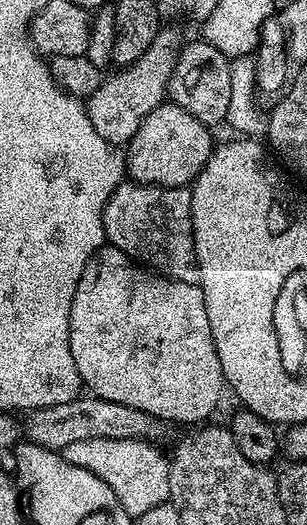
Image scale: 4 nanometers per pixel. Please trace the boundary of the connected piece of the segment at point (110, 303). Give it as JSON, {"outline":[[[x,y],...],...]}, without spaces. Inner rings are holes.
{"outline":[[[106,244],[106,245],[104,245],[104,246],[100,246],[100,248],[98,248],[98,249],[97,249],[97,250],[96,250],[96,251],[95,251],[95,252],[94,252],[94,254],[93,254],[93,255],[91,255],[91,256],[90,256],[90,258],[89,258],[89,259],[88,259],[88,260],[87,260],[87,268],[83,268],[83,276],[79,276],[79,284],[78,284],[78,285],[77,285],[77,287],[76,287],[76,288],[75,288],[75,296],[74,296],[74,297],[73,297],[73,299],[72,299],[72,300],[71,300],[71,316],[70,316],[70,317],[69,317],[69,343],[70,343],[70,344],[71,344],[71,360],[75,360],[75,368],[76,368],[76,369],[77,369],[77,371],[78,371],[78,372],[79,372],[79,376],[80,376],[80,377],[81,377],[81,385],[82,385],[82,387],[84,387],[84,389],[85,389],[85,390],[86,390],[86,391],[88,391],[88,393],[89,393],[89,394],[90,394],[90,395],[92,395],[92,397],[95,397],[95,398],[102,398],[102,399],[103,399],[103,400],[111,400],[111,401],[112,401],[112,402],[114,402],[114,403],[115,403],[115,404],[123,404],[123,405],[124,405],[124,406],[126,406],[126,407],[127,407],[127,408],[139,408],[139,412],[147,412],[147,413],[148,413],[148,414],[150,414],[150,415],[151,415],[151,416],[155,416],[155,417],[156,417],[156,418],[162,418],[162,419],[163,419],[163,420],[164,420],[164,421],[165,421],[165,423],[166,423],[166,424],[173,424],[173,422],[201,422],[201,421],[202,421],[202,422],[201,422],[201,423],[204,423],[204,422],[205,422],[205,421],[206,421],[206,420],[209,420],[209,419],[205,419],[205,420],[204,420],[204,418],[209,418],[209,417],[211,417],[211,416],[212,416],[212,414],[213,414],[213,409],[215,409],[215,408],[216,408],[216,406],[217,406],[217,405],[219,405],[219,404],[220,404],[220,402],[221,402],[221,390],[222,390],[222,391],[224,391],[224,390],[225,390],[225,389],[226,389],[226,385],[225,385],[225,377],[224,377],[224,376],[223,376],[223,368],[222,368],[222,367],[221,367],[221,365],[220,365],[220,364],[219,364],[219,352],[215,352],[215,340],[214,340],[214,339],[213,339],[213,337],[212,337],[212,336],[211,336],[211,320],[207,320],[207,304],[206,304],[206,303],[205,303],[205,301],[204,301],[204,300],[203,300],[203,292],[202,292],[202,291],[201,291],[201,288],[200,288],[200,285],[198,285],[198,284],[187,284],[187,283],[186,283],[186,282],[177,282],[177,281],[176,281],[176,280],[174,280],[174,279],[173,279],[173,278],[167,278],[167,277],[164,277],[164,276],[162,276],[162,275],[160,275],[160,274],[158,274],[158,273],[156,273],[156,272],[154,272],[154,271],[152,271],[152,270],[150,270],[150,269],[148,269],[148,268],[146,268],[146,267],[144,267],[144,266],[142,266],[142,265],[140,265],[140,264],[138,264],[138,263],[136,263],[136,262],[134,262],[134,261],[133,261],[133,259],[132,259],[132,258],[128,258],[128,257],[127,257],[127,256],[126,256],[126,254],[124,254],[124,253],[123,253],[123,252],[119,252],[119,248],[115,248],[115,247],[114,247],[114,246],[110,246],[110,245],[108,245],[108,244]]]}

